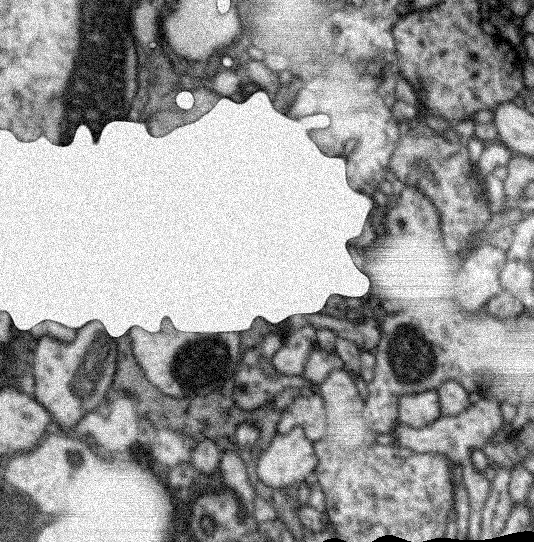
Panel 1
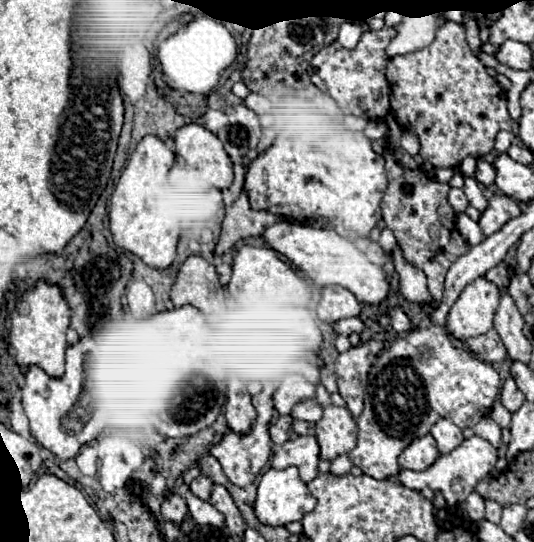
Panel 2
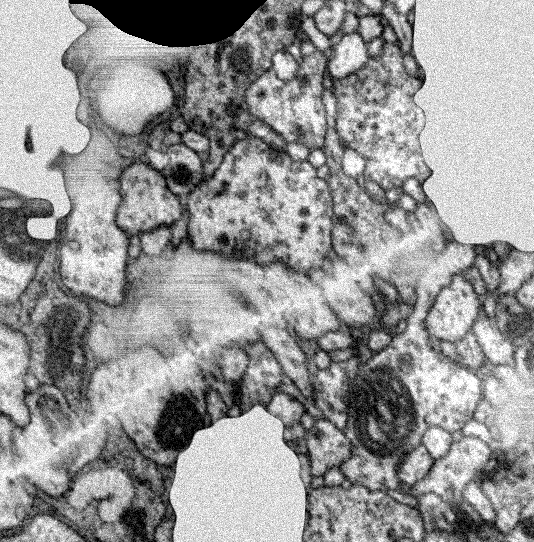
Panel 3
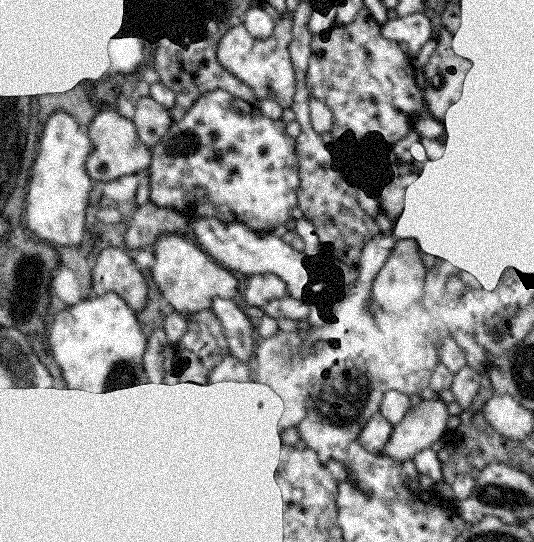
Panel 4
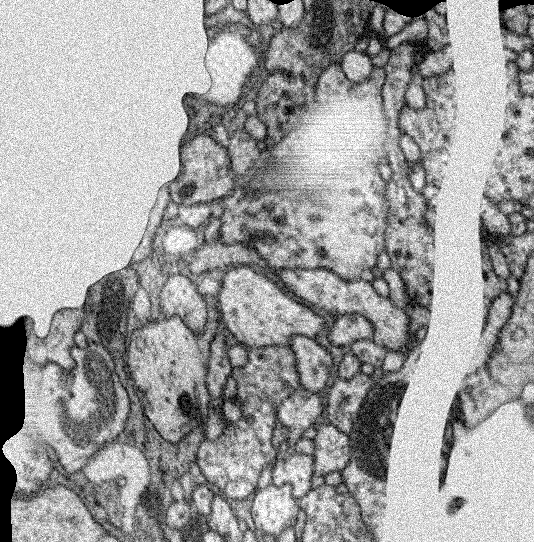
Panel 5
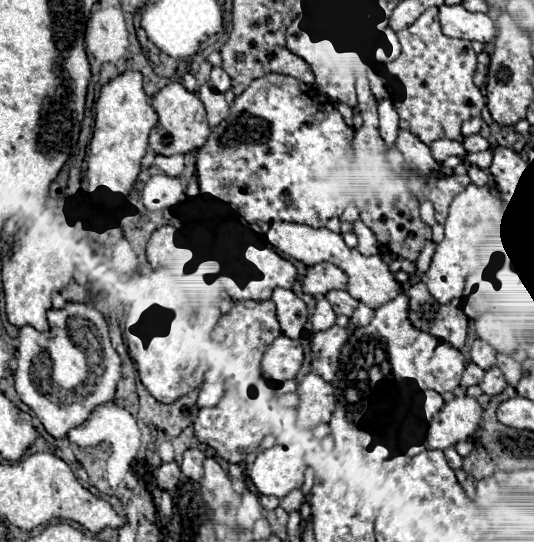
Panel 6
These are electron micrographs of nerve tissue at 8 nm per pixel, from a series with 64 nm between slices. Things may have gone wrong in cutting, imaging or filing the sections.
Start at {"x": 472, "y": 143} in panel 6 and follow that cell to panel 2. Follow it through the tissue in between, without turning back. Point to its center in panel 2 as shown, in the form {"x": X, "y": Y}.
{"x": 485, "y": 174}

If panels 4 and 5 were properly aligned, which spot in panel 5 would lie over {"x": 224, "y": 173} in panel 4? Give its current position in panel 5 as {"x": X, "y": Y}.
{"x": 311, "y": 210}

